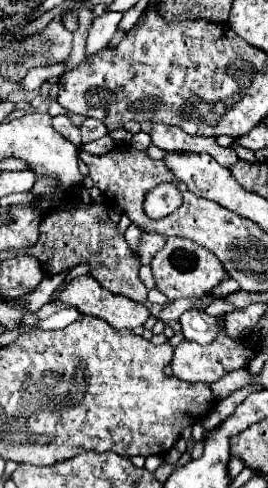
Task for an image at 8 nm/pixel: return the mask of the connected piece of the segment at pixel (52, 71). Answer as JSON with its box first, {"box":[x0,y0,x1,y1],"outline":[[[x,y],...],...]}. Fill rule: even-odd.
{"box":[23,63,65,91],"outline":[[[59,63],[59,65],[51,65],[51,67],[35,67],[31,69],[25,79],[23,79],[23,87],[27,91],[35,91],[43,85],[43,81],[47,79],[53,79],[53,77],[61,77],[65,73],[65,65]]]}

